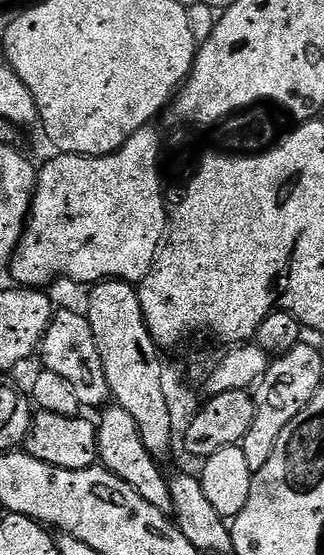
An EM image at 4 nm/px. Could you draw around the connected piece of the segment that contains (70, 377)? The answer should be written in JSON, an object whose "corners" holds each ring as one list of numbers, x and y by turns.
{"corners":[[60,308,53,312,50,327,40,340,39,357,44,369,54,371,54,375,66,379,70,387,74,387,78,403,85,410,100,411,112,401,110,383,106,383,106,370,102,367,102,355,94,343,94,331,90,331,90,323,83,312]]}

